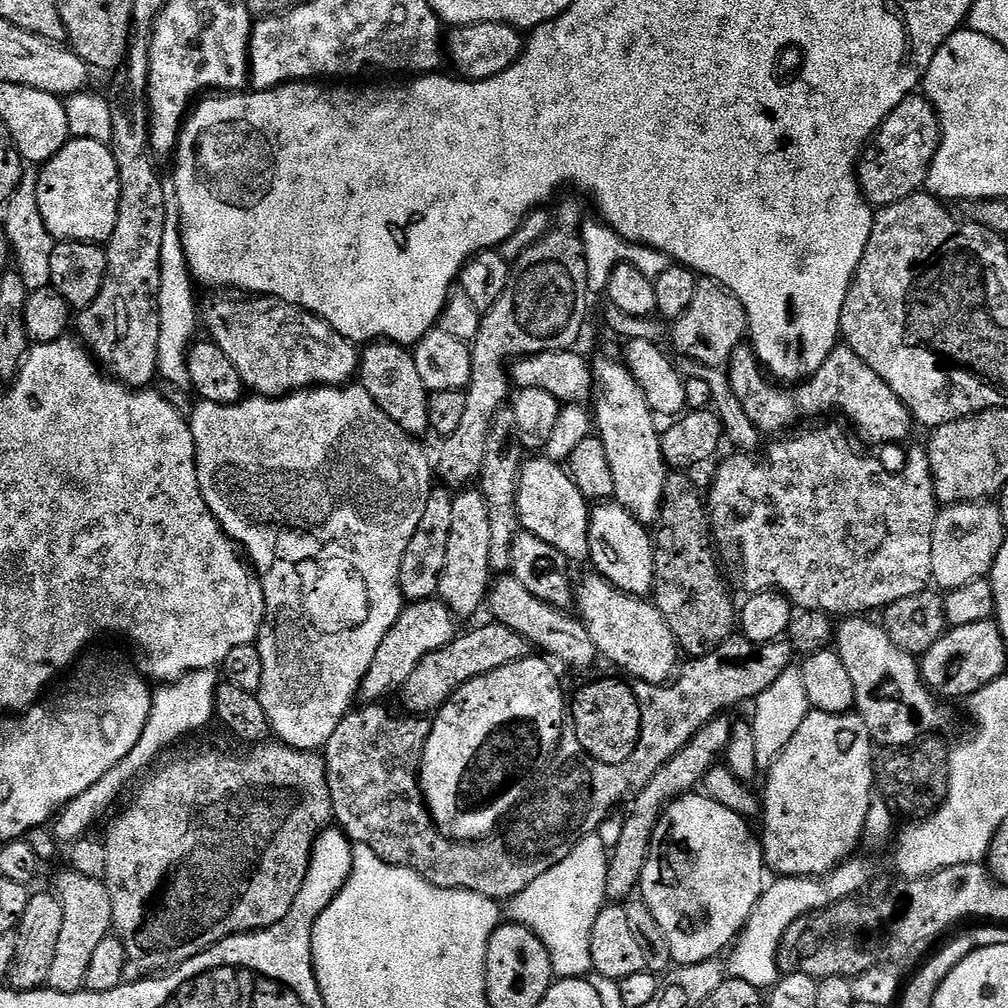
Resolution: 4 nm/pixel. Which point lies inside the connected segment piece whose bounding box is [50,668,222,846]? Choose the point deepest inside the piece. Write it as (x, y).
(178, 708)

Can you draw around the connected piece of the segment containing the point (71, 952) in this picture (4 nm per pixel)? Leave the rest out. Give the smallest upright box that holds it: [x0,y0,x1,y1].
[47,870,113,992]

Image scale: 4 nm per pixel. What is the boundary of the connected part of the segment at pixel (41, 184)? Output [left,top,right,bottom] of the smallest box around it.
[36,139,118,245]

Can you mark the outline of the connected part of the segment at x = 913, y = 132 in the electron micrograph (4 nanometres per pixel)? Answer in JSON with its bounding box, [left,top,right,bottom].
[858,95,940,209]

